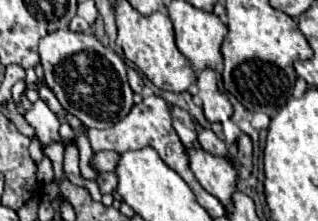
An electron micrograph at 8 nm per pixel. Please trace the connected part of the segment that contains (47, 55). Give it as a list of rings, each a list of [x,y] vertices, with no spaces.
[[[56,30],[46,34],[38,42],[38,48],[48,88],[88,128],[110,128],[130,112],[134,102],[126,80],[126,64],[114,50],[102,46],[94,34]]]

